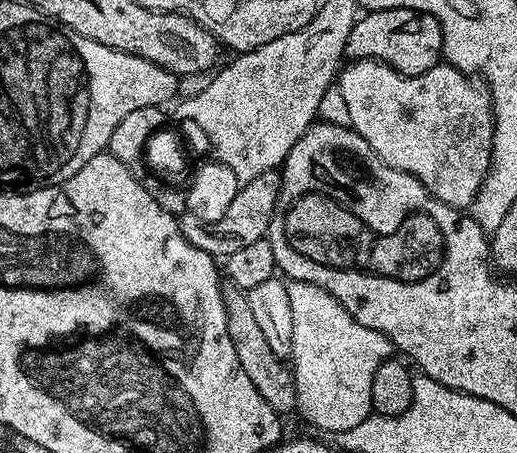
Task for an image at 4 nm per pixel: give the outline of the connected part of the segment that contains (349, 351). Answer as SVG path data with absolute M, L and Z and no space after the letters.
M287 280L286 285L287 293L289 294L289 310L293 310L293 338L291 339L289 364L295 374L295 402L298 415L303 415L313 427L320 428L324 434L340 432L341 430L353 430L353 426L365 422L365 418L372 415L373 374L377 374L377 366L381 366L385 361L392 359L392 342L385 334L381 334L377 330L369 330L369 326L361 326L361 322L354 320L349 314L349 310L345 310L341 306L341 302L337 302L337 298L333 298L333 294L329 294L321 286L310 284L309 282L301 282L300 280Z

